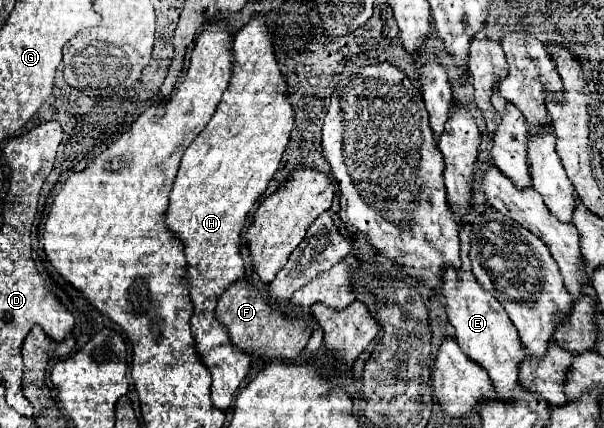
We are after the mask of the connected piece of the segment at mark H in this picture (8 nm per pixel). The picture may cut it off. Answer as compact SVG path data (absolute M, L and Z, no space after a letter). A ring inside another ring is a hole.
M258 17L240 29L240 33L232 43L232 55L234 63L230 83L222 95L222 101L214 117L186 149L164 215L164 225L184 245L184 257L188 261L186 283L190 287L190 299L194 303L194 315L190 319L192 337L196 341L196 353L212 373L212 403L220 411L228 411L228 407L232 405L236 391L250 369L250 355L236 351L232 347L228 333L224 331L224 327L220 327L220 323L214 317L214 307L218 297L228 289L228 285L244 277L244 261L240 257L240 233L246 223L248 211L254 207L256 199L266 191L268 181L278 171L278 163L282 159L294 123L294 109L286 99L286 81L280 75L278 63L274 59L270 33L266 25L260 25Z

